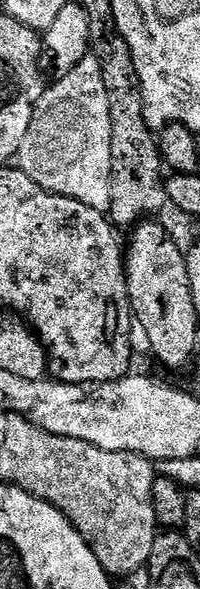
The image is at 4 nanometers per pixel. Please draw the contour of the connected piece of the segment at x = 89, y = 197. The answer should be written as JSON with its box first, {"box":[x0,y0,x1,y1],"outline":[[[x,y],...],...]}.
{"box":[16,55,111,210],"outline":[[[91,55],[60,74],[33,108],[31,127],[16,160],[18,168],[48,193],[108,210],[111,203],[111,114],[99,63]]]}

